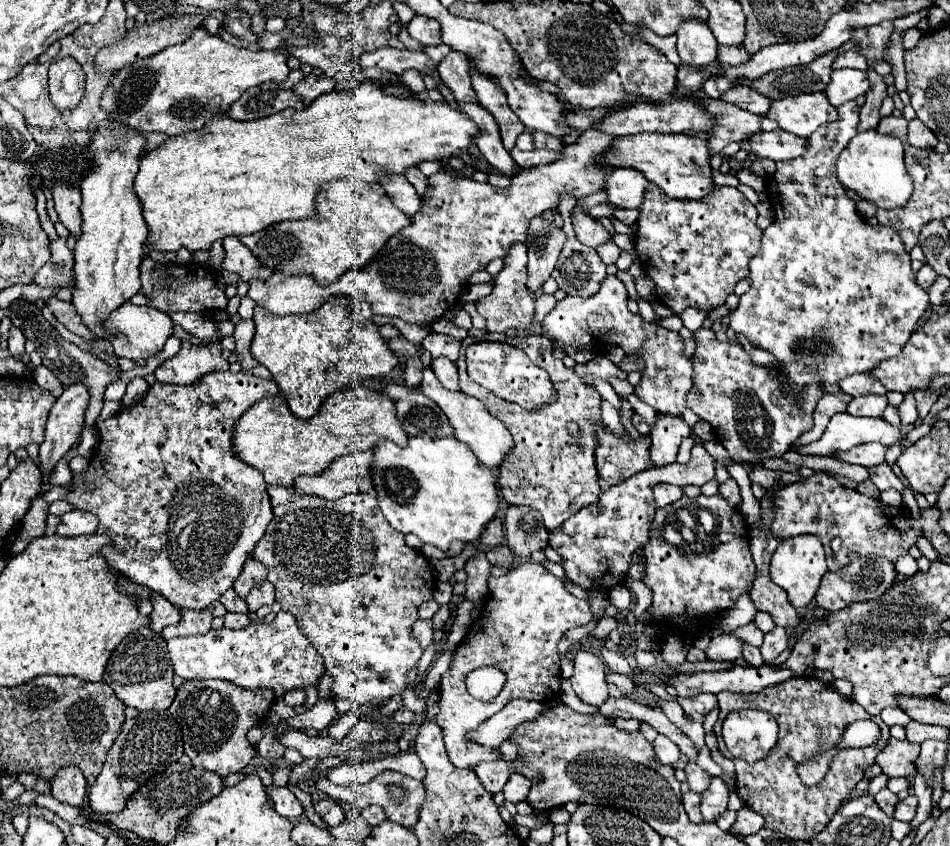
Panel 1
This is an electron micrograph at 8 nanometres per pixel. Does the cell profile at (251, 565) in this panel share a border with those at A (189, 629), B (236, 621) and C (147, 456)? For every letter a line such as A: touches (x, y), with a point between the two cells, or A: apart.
A: apart
B: apart
C: touches (240, 572)

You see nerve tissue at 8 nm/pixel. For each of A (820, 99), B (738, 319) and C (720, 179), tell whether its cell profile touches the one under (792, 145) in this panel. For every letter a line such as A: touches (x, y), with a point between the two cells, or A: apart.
A: touches (793, 133)
B: touches (795, 157)
C: apart

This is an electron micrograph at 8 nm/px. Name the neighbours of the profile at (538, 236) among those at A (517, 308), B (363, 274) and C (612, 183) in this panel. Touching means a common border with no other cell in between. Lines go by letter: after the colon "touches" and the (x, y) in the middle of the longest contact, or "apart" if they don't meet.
A: touches (527, 269)
B: touches (528, 226)
C: apart

